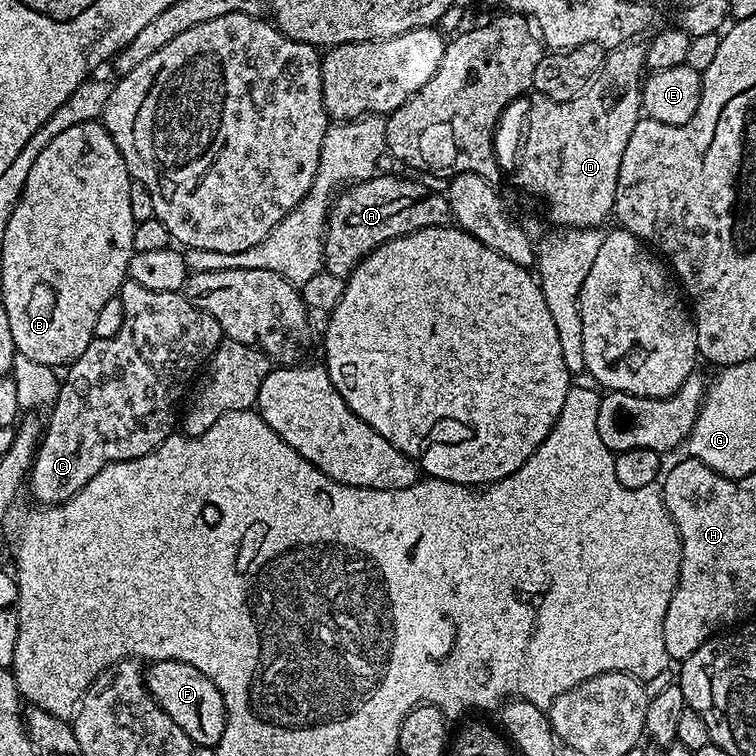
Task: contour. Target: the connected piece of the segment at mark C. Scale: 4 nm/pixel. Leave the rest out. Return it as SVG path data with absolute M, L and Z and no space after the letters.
M127 279L120 288L118 295L122 306L126 310L126 318L122 318L122 330L118 330L118 334L114 334L114 338L102 338L101 340L93 338L90 346L86 346L86 350L82 350L80 357L73 364L67 365L65 372L68 373L62 376L60 393L56 395L55 402L50 406L49 412L52 413L49 414L48 420L46 418L46 427L43 429L43 435L40 437L36 459L32 464L30 473L32 496L37 500L37 505L51 506L66 502L74 494L78 494L78 490L82 490L82 486L86 486L86 482L90 482L90 478L94 478L94 474L98 474L98 470L102 470L107 464L126 462L130 458L142 458L142 454L151 454L167 436L173 435L174 429L178 424L178 408L176 412L176 403L180 399L180 403L185 399L186 393L190 388L190 382L197 379L198 373L205 367L207 360L214 354L216 347L220 345L222 333L216 319L206 309L194 306L194 302L190 302L184 297L183 291L163 292L162 290L146 290L146 286L138 286L138 282Z

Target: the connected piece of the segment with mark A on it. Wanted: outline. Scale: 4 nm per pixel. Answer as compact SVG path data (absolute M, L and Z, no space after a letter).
M377 174L369 180L355 181L337 195L328 212L323 271L347 278L355 270L356 263L369 256L380 244L399 236L409 236L423 228L447 225L452 219L447 195L443 191L435 192L416 180Z

